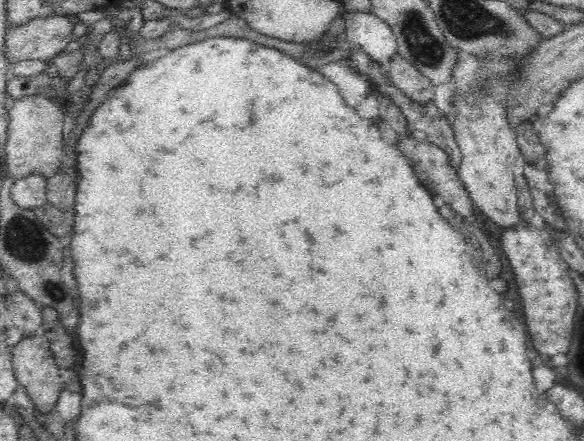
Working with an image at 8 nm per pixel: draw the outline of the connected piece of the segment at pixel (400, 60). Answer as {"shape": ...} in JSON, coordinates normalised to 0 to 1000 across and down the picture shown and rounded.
{"shape":[[[678,120],[675,129],[666,132],[661,145],[664,150],[666,177],[702,224],[709,224],[716,234],[741,227],[747,193],[702,138]]]}

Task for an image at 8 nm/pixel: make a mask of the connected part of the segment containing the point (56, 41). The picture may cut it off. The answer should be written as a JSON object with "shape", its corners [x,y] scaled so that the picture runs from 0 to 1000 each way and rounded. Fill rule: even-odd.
{"shape":[[[103,32],[15,61],[9,82],[12,145],[19,154],[38,136],[86,136],[106,118],[122,79],[123,52]]]}

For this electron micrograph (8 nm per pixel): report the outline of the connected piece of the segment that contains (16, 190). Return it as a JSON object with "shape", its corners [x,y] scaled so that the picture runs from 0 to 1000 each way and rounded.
{"shape":[[[50,397],[27,408],[21,422],[21,456],[34,472],[70,472],[80,463],[80,408],[68,397]]]}

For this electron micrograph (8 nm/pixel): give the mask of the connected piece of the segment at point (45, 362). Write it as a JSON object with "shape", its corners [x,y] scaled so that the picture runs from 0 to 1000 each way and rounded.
{"shape":[[[67,755],[51,766],[41,766],[17,800],[27,857],[33,871],[46,884],[48,898],[60,916],[60,927],[75,943],[86,939],[89,930],[94,930],[111,873],[103,848],[99,848],[101,830],[87,796],[82,762],[74,762]]]}

